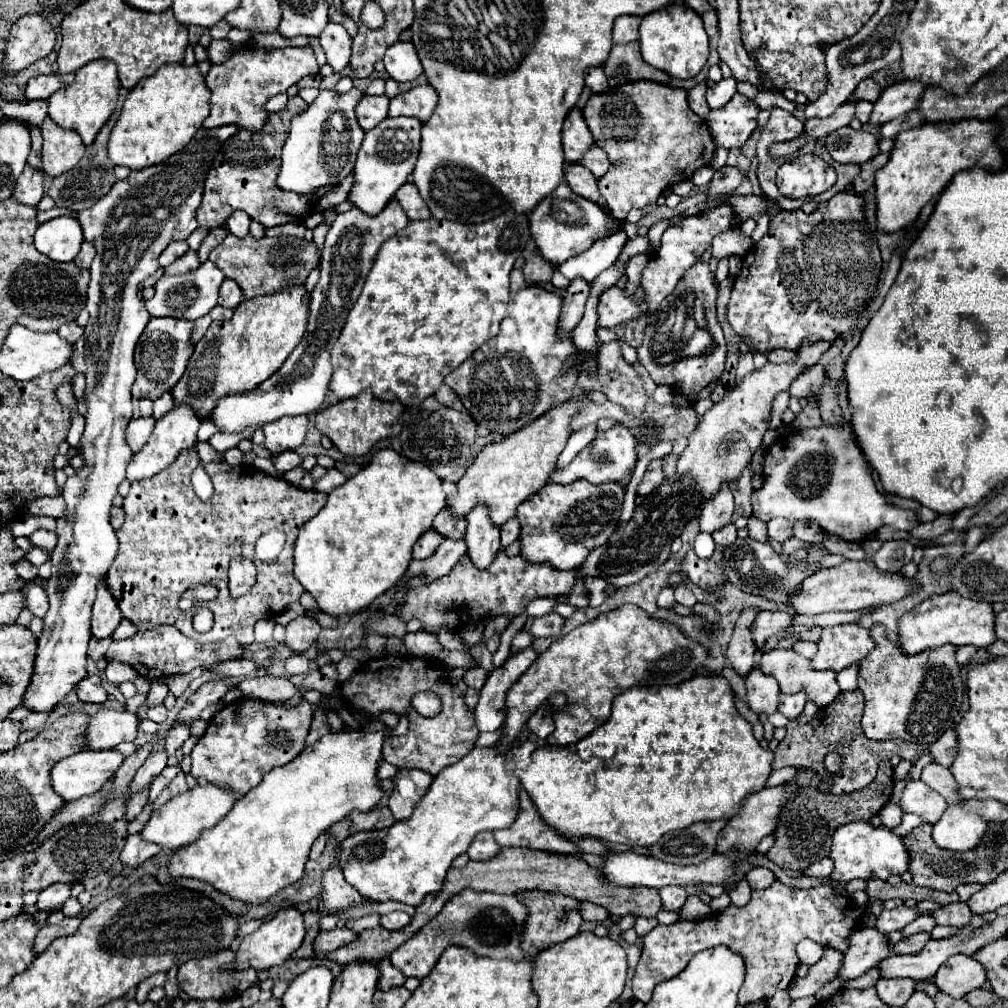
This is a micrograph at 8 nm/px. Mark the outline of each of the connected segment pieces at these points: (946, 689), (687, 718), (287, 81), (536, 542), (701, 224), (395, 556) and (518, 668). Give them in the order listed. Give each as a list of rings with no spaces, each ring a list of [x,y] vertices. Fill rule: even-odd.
[[[874,624],[870,628],[872,640],[876,642],[874,650],[862,660],[860,674],[858,674],[858,686],[864,692],[866,708],[862,716],[862,730],[872,740],[908,740],[908,742],[920,742],[920,744],[932,744],[936,742],[946,730],[956,728],[960,722],[960,706],[964,702],[964,684],[960,678],[960,664],[956,662],[956,646],[940,646],[930,648],[920,654],[908,656],[900,650],[898,642],[892,642],[888,638],[884,624]]]
[[[696,676],[688,682],[681,683],[680,686],[664,685],[632,688],[632,690],[626,690],[624,694],[618,694],[614,698],[614,704],[612,704],[612,716],[608,718],[608,722],[604,722],[604,726],[596,728],[592,734],[588,734],[586,738],[582,738],[578,744],[572,744],[572,746],[544,744],[544,746],[536,748],[534,754],[532,754],[532,762],[524,770],[518,770],[518,778],[524,786],[524,790],[534,800],[542,820],[550,828],[564,834],[566,838],[592,836],[592,838],[600,838],[600,840],[614,842],[614,844],[650,846],[650,844],[658,842],[662,838],[662,834],[666,834],[666,832],[684,830],[690,824],[704,822],[704,820],[720,820],[720,818],[730,820],[730,818],[734,818],[740,812],[740,806],[742,806],[746,794],[758,792],[766,786],[770,774],[772,774],[772,762],[774,762],[772,750],[762,748],[758,744],[758,740],[752,734],[752,724],[746,722],[738,714],[736,702],[734,702],[734,690],[732,690],[730,682],[724,676]]]
[[[288,46],[288,48],[280,48],[280,50],[246,50],[244,54],[236,52],[230,56],[228,62],[220,64],[220,66],[212,66],[210,72],[206,74],[206,86],[210,88],[210,116],[204,120],[204,128],[218,128],[218,126],[226,126],[226,124],[238,124],[240,128],[248,128],[248,130],[260,130],[266,122],[266,100],[286,92],[290,86],[298,84],[304,76],[310,74],[318,74],[318,62],[316,56],[312,52],[310,46]]]
[[[576,480],[568,486],[562,484],[546,484],[540,492],[536,492],[532,498],[522,502],[518,506],[516,518],[520,520],[522,526],[522,556],[528,562],[550,562],[558,570],[574,570],[588,558],[588,554],[602,546],[610,534],[616,530],[616,522],[622,512],[622,502],[624,502],[624,486],[616,486],[616,482],[608,484],[590,484],[584,480]]]
[[[718,206],[712,210],[704,210],[696,216],[690,216],[680,226],[670,226],[664,232],[660,250],[654,256],[650,256],[648,266],[642,272],[642,290],[644,290],[644,300],[648,302],[650,314],[656,312],[656,308],[676,288],[676,284],[684,278],[684,274],[690,270],[690,266],[700,262],[700,256],[712,244],[714,236],[730,230],[730,226],[732,226],[732,208],[730,206]]]
[[[392,448],[378,450],[364,470],[328,494],[328,502],[320,514],[302,526],[294,548],[294,576],[316,598],[322,612],[330,616],[354,614],[370,606],[376,596],[398,586],[408,572],[412,546],[420,534],[432,528],[432,520],[444,506],[442,480],[428,466],[412,462]]]
[[[526,648],[514,656],[510,656],[500,668],[494,668],[488,676],[484,688],[480,690],[480,700],[474,708],[476,728],[480,732],[494,732],[506,720],[506,694],[510,686],[528,670],[528,666],[536,660],[536,652]]]

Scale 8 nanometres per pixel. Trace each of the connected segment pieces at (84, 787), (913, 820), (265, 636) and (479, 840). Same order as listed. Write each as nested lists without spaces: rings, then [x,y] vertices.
[[[82,750],[54,764],[50,772],[54,792],[64,800],[78,800],[98,792],[120,768],[124,756],[116,750]]]
[[[904,814],[902,824],[894,830],[894,834],[898,834],[898,836],[906,836],[912,828],[916,828],[916,826],[920,826],[920,824],[924,824],[924,818],[920,818],[918,814]]]
[[[260,620],[260,622],[256,624],[256,628],[254,628],[254,636],[256,636],[256,640],[254,640],[254,642],[256,642],[258,646],[266,644],[266,642],[272,638],[274,626],[276,626],[276,622],[274,622],[274,620]]]
[[[480,832],[472,840],[472,844],[468,848],[468,856],[470,856],[470,860],[490,860],[498,854],[498,850],[500,850],[500,846],[498,846],[494,834],[492,832]]]

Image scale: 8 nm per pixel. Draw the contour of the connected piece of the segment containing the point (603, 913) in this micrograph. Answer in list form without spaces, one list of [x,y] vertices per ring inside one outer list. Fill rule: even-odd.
[[[582,902],[582,916],[586,920],[594,920],[594,922],[604,922],[610,918],[608,910],[604,910],[602,906],[596,906],[596,904],[590,904],[590,902]]]

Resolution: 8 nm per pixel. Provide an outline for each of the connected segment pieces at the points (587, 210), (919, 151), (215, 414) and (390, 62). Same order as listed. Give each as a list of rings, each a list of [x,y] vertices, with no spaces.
[[[560,184],[556,192],[548,198],[544,198],[534,212],[530,214],[530,232],[532,238],[540,250],[540,254],[554,264],[562,264],[564,260],[582,254],[588,250],[596,240],[614,234],[618,230],[624,230],[626,222],[620,222],[612,218],[612,212],[596,202],[588,202],[586,198],[580,198],[574,194],[566,184]]]
[[[970,118],[970,120],[962,120],[958,124],[950,124],[950,126],[946,122],[924,124],[924,126],[918,126],[918,128],[912,128],[912,130],[906,130],[904,134],[900,134],[900,136],[906,136],[906,140],[898,138],[894,142],[888,164],[880,172],[876,172],[874,188],[876,188],[878,232],[894,234],[898,230],[910,228],[916,222],[920,210],[932,200],[932,196],[938,196],[944,190],[944,186],[952,180],[952,176],[956,172],[970,170],[977,165],[992,171],[996,169],[996,172],[1001,170],[1003,168],[1003,157],[1005,166],[1005,154],[998,146],[994,146],[994,138],[998,136],[998,132],[1000,132],[1000,126],[996,122],[980,122],[980,120]]]
[[[392,198],[388,206],[384,208],[384,214],[376,214],[376,218],[368,218],[368,214],[362,214],[362,210],[348,210],[344,214],[338,214],[328,236],[324,242],[324,250],[320,256],[320,282],[312,290],[310,300],[310,320],[308,320],[308,332],[302,338],[302,342],[296,346],[296,350],[288,356],[288,360],[282,364],[278,372],[274,372],[268,380],[264,380],[260,386],[248,392],[230,394],[220,398],[208,420],[224,434],[236,434],[244,432],[248,428],[262,430],[268,422],[274,422],[282,416],[296,416],[296,414],[312,414],[320,408],[324,402],[324,396],[328,392],[328,382],[332,376],[330,366],[330,352],[332,346],[340,334],[340,328],[344,326],[344,320],[348,316],[348,310],[356,302],[356,298],[362,292],[364,276],[370,272],[372,262],[380,250],[380,246],[396,236],[404,226],[408,226],[408,216],[400,208],[400,204]]]
[[[394,42],[384,56],[384,66],[396,82],[412,82],[422,74],[422,66],[412,42]]]

